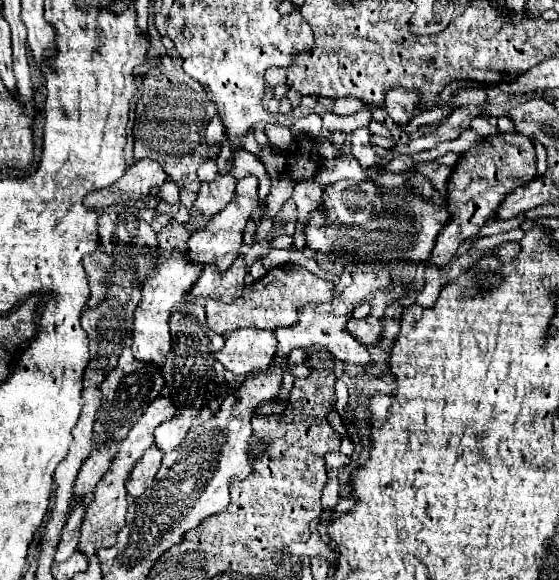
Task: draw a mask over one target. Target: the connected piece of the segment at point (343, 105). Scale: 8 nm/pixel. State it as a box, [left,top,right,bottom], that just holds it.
[333,96,373,116]

